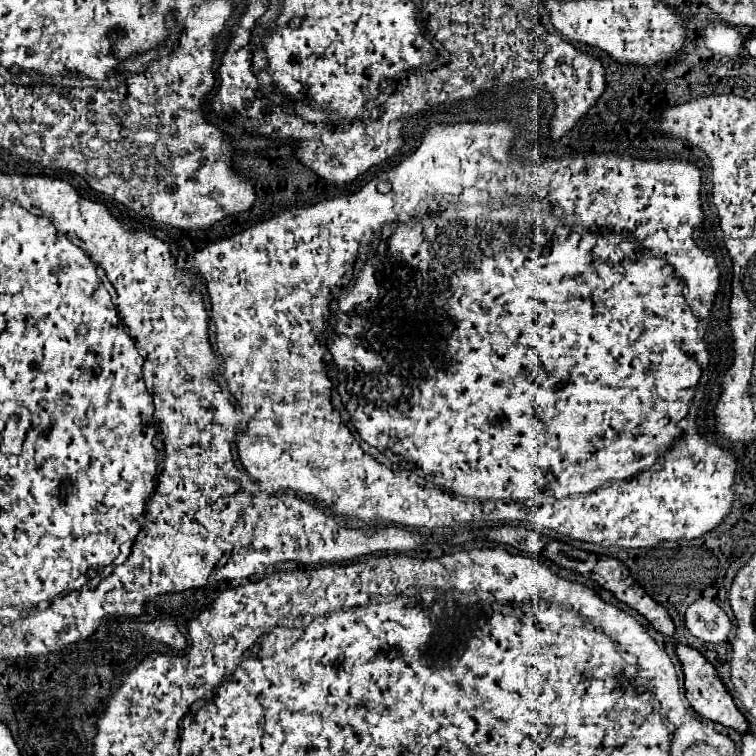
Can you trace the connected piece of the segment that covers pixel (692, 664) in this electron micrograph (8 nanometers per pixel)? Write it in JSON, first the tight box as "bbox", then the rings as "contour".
{"bbox":[677,646,749,734],"contour":[[[677,646],[677,654],[679,654],[681,662],[683,662],[683,672],[685,672],[685,690],[687,690],[685,698],[689,700],[693,710],[699,716],[703,716],[703,718],[707,718],[711,722],[719,722],[719,724],[723,724],[727,728],[733,728],[739,734],[747,734],[749,724],[747,724],[745,716],[739,712],[739,708],[735,706],[731,694],[725,690],[725,686],[723,686],[721,678],[717,676],[715,668],[691,646]]]}

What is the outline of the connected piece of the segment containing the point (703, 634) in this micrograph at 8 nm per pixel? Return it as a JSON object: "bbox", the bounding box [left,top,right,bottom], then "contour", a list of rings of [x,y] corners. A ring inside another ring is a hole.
{"bbox":[685,600,731,644],"contour":[[[697,600],[685,612],[685,624],[693,636],[703,642],[719,644],[731,632],[731,620],[713,600]]]}

